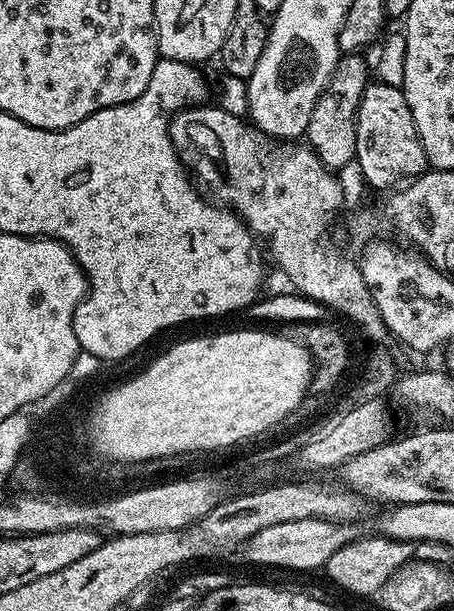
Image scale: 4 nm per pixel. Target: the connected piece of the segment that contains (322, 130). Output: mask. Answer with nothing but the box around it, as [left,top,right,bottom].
[306,53,370,169]

